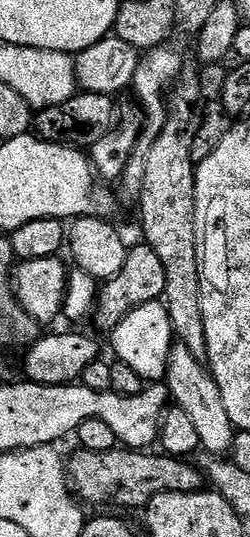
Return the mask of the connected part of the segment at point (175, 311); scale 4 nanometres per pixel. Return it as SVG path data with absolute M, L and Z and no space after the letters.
M186 99L169 100L166 108L166 124L160 129L160 137L144 152L144 185L142 194L137 196L138 211L142 214L142 235L145 246L156 249L156 257L164 265L164 293L162 299L171 317L174 337L184 345L192 357L206 359L208 337L204 337L204 317L202 316L202 268L200 252L196 241L196 160L194 158L194 139L200 126L199 112L190 108Z

